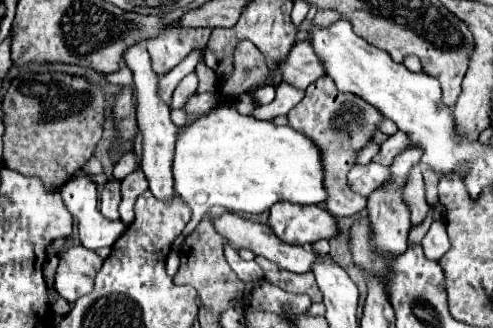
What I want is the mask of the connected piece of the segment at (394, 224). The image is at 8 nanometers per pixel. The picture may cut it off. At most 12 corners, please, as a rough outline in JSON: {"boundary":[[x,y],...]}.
{"boundary":[[408,144],[368,196],[372,244],[402,254],[410,232],[404,188],[422,148]]}

